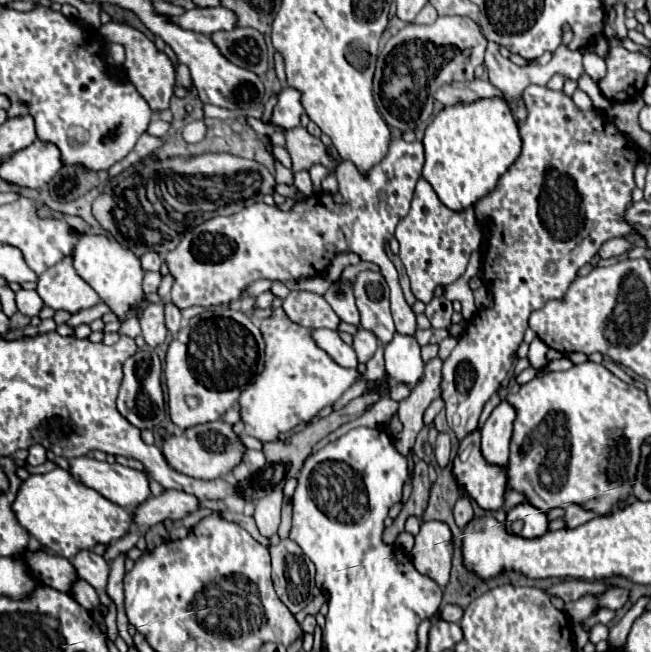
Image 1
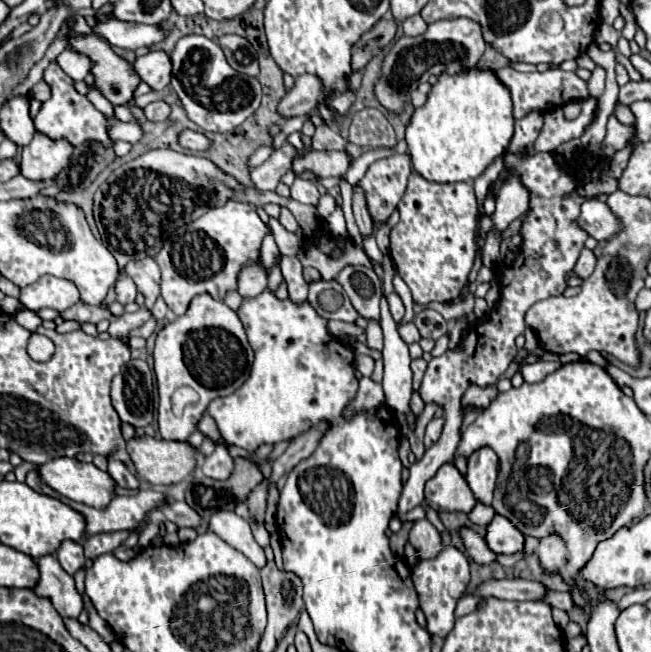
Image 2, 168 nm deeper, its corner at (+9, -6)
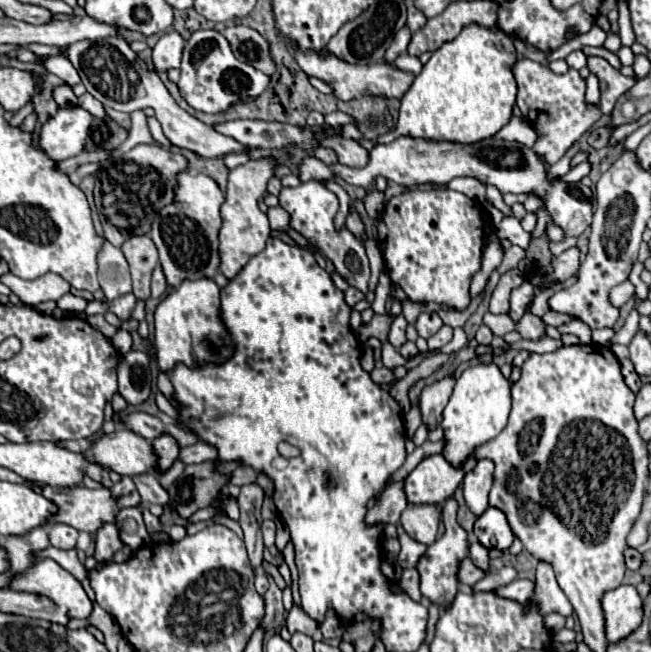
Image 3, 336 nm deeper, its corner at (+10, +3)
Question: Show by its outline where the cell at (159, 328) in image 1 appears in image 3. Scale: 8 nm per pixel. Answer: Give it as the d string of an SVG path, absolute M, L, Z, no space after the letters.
M134 235L122 245L122 253L130 265L134 295L150 295L150 275L158 265L158 251L152 239Z

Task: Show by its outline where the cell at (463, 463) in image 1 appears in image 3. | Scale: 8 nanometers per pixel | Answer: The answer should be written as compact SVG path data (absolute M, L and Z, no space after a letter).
M430 455L406 477L406 497L414 505L446 503L462 483L464 471L444 459L444 455Z

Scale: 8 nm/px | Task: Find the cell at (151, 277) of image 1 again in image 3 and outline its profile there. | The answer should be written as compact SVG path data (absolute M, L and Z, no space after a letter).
M106 241L102 255L98 255L98 281L106 299L118 299L132 291L130 271L124 253Z

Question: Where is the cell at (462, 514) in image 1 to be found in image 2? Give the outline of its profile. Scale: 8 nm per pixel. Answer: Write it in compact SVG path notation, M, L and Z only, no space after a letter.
M463 528L461 530L461 538L463 538L463 544L465 544L465 552L471 560L475 560L477 564L485 566L485 564L491 564L495 560L495 552L491 552L485 544L485 540L475 534L471 528Z

